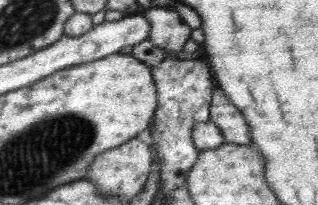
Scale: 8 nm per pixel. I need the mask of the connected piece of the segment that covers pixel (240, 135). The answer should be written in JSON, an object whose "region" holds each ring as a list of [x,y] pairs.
{"region":[[[214,86],[211,95],[210,120],[220,130],[224,143],[240,146],[250,144],[251,128],[244,119],[243,112],[232,106],[218,86]]]}

